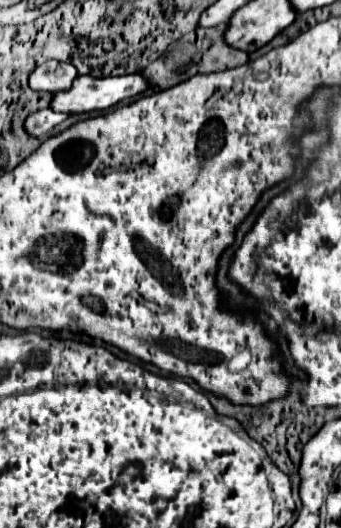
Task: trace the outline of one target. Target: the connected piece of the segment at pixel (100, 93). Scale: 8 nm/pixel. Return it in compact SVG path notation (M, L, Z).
M142 74L118 76L118 78L82 78L74 80L74 86L62 94L54 94L50 108L66 114L82 114L92 110L108 110L118 102L138 96L150 88L148 78Z

